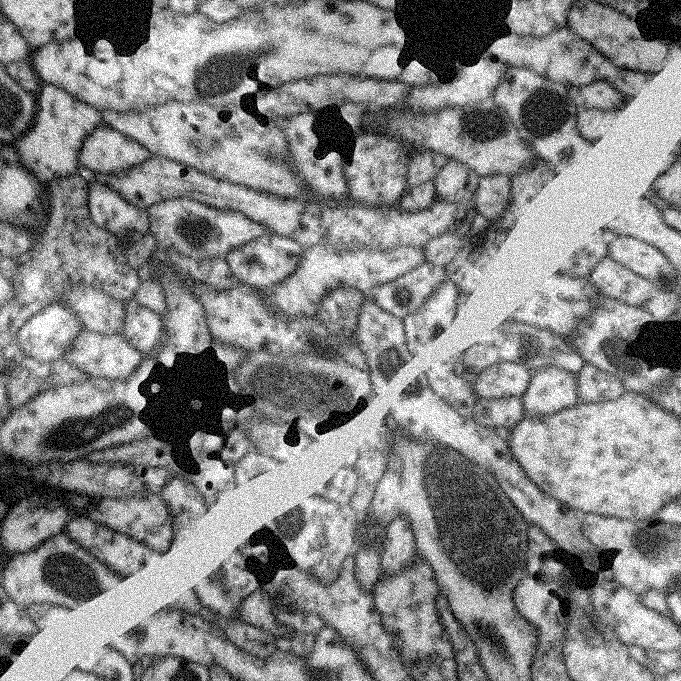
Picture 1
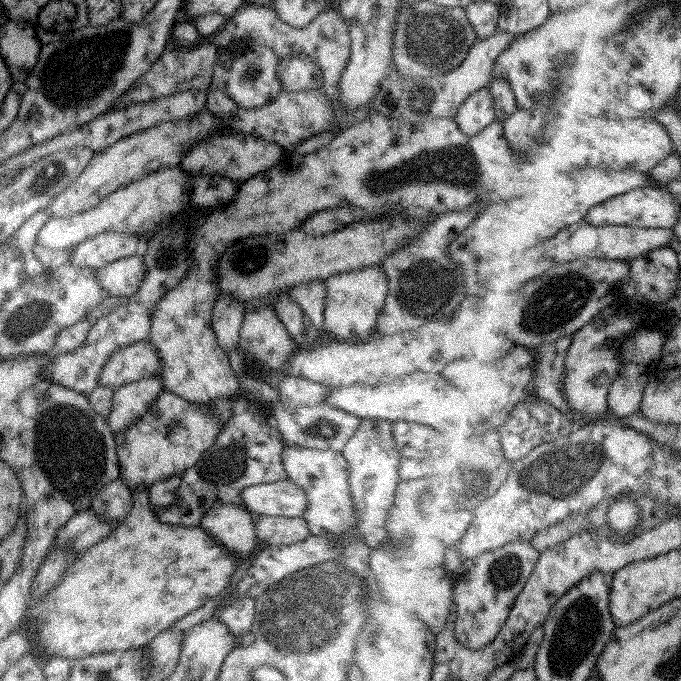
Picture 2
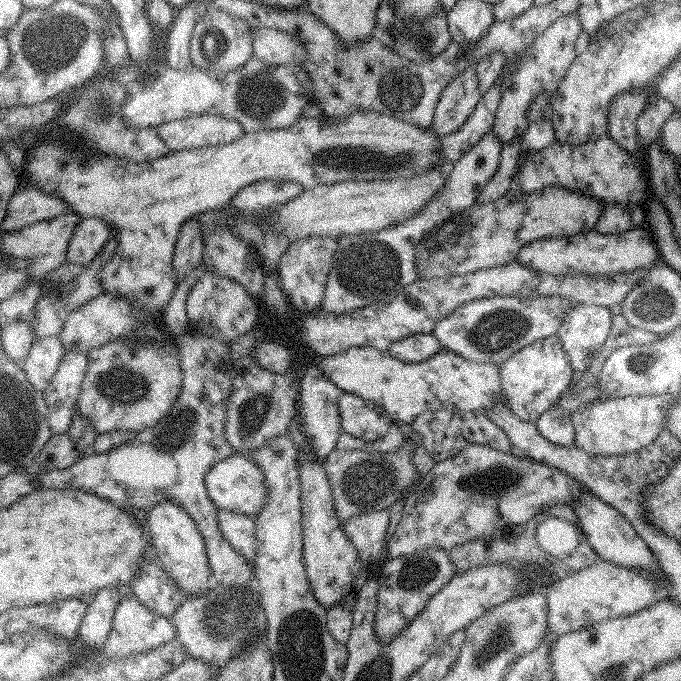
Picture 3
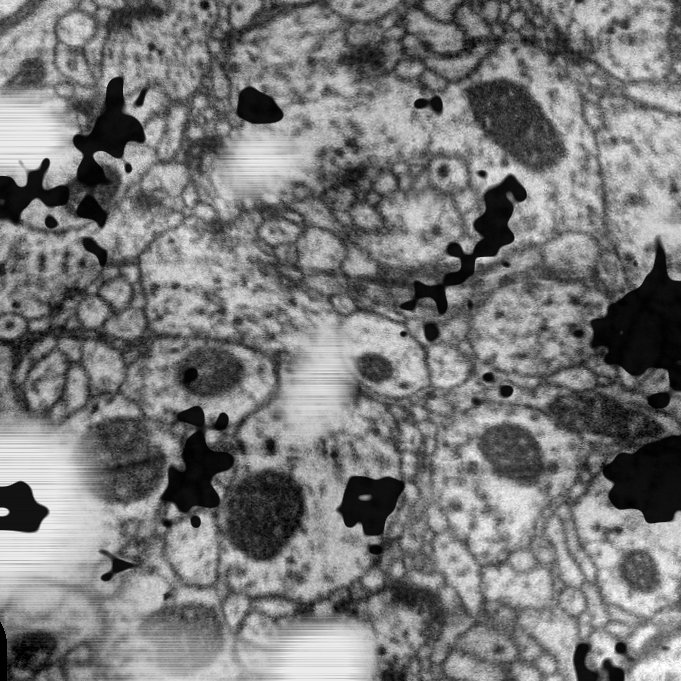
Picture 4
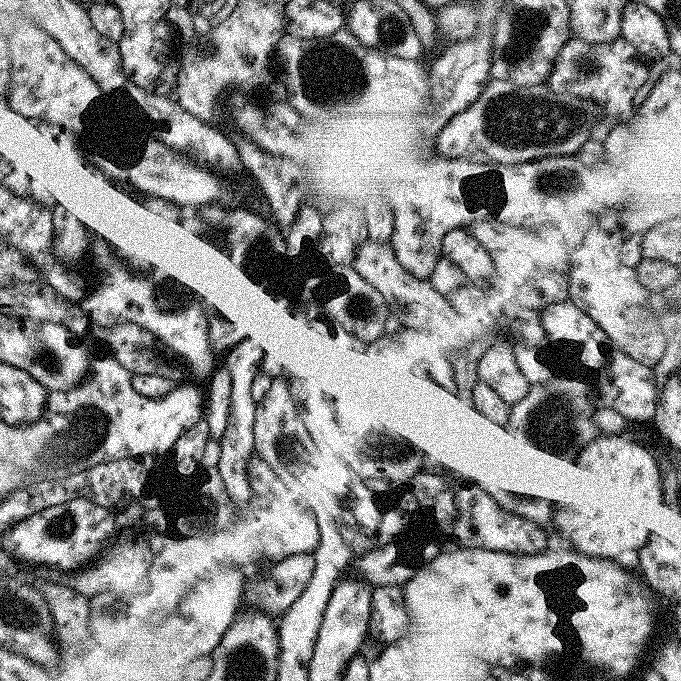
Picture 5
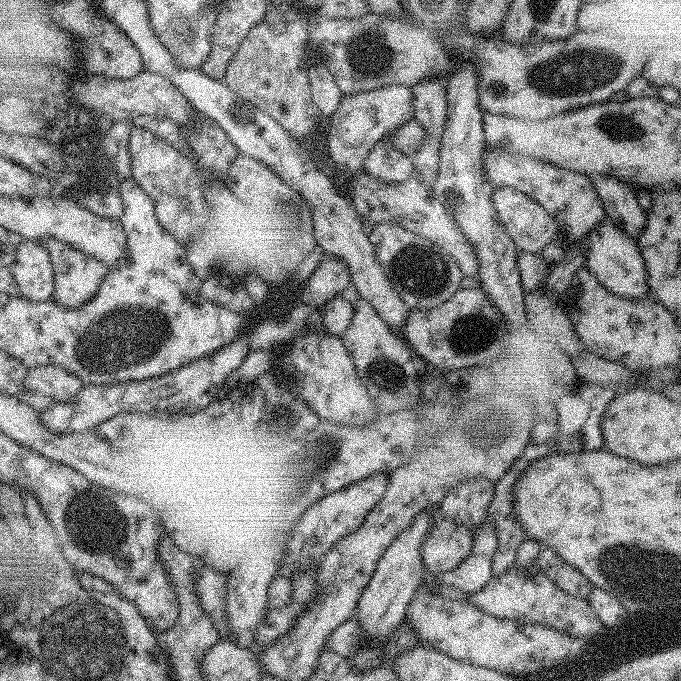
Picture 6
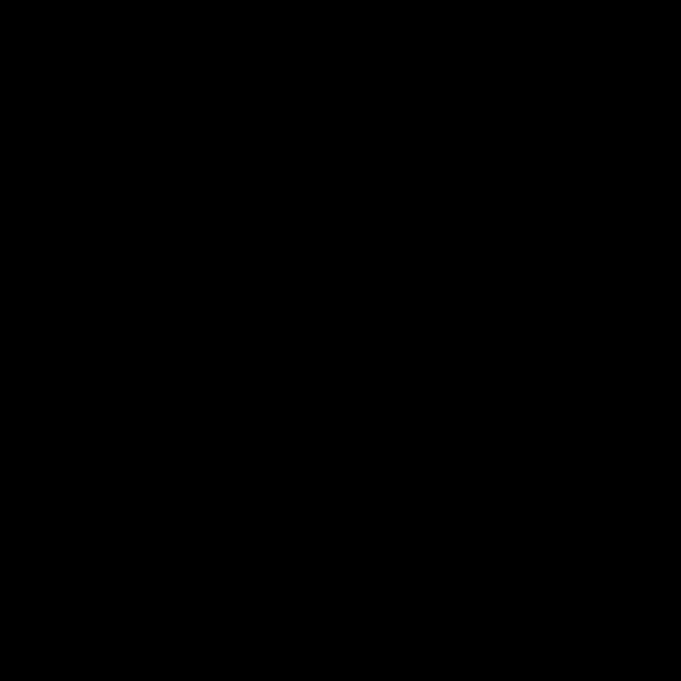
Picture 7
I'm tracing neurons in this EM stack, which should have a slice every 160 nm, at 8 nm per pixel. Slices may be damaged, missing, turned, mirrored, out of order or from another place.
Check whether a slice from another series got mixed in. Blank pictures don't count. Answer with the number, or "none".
4

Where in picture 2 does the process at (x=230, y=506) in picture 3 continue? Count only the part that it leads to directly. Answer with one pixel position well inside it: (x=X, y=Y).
(x=282, y=499)

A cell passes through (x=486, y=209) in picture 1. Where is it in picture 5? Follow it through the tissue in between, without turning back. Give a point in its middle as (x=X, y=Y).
(x=378, y=222)

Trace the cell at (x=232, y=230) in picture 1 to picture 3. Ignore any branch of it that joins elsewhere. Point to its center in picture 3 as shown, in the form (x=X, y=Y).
(x=485, y=333)

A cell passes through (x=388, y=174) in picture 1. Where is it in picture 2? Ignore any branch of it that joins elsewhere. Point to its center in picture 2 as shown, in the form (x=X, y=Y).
(x=354, y=299)

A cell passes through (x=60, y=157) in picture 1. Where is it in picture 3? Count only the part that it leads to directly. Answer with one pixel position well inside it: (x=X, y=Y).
(x=659, y=303)

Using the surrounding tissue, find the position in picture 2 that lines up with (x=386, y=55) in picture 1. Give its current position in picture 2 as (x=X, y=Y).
(x=332, y=180)

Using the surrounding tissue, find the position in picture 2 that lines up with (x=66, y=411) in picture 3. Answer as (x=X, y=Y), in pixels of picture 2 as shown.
(x=135, y=444)

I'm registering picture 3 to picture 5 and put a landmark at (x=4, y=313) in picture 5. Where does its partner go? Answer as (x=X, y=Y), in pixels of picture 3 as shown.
(x=546, y=289)

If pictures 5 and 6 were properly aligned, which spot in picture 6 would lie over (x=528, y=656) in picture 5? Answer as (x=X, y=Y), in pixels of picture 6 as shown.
(x=599, y=557)

